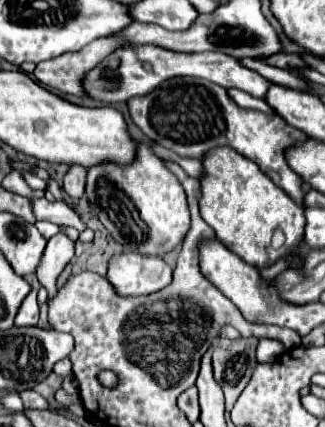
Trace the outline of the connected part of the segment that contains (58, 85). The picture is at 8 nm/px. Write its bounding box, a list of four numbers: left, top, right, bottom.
[33,38,123,96]

